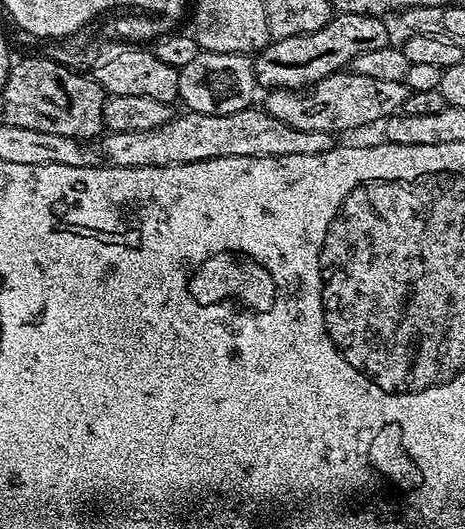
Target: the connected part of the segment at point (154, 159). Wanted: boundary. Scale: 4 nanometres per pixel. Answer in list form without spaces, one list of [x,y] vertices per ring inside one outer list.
[[[251,106],[240,110],[236,114],[224,114],[221,118],[216,114],[200,114],[187,111],[186,120],[182,114],[175,115],[164,126],[156,126],[156,130],[136,130],[128,134],[106,132],[101,137],[100,152],[106,156],[115,168],[151,168],[152,166],[168,166],[169,164],[187,164],[200,162],[212,158],[225,156],[295,156],[296,154],[324,154],[335,147],[336,140],[329,132],[320,130],[296,130],[292,126],[284,126],[277,118],[272,118],[265,110],[258,106]]]

